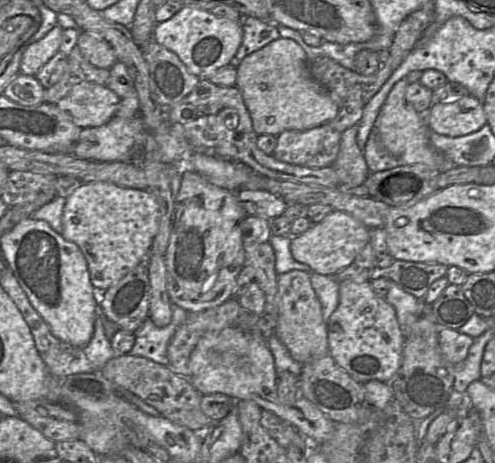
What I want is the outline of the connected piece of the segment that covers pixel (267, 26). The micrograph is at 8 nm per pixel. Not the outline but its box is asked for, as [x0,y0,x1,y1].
[233,16,280,63]

